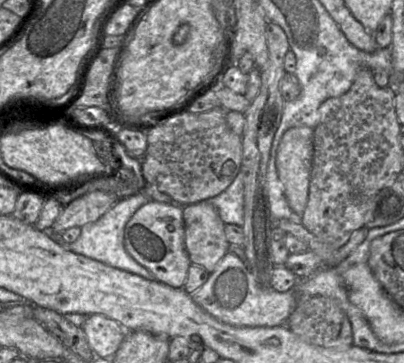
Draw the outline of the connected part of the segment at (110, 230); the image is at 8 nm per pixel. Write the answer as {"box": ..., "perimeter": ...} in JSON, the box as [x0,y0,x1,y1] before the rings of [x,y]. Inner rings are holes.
{"box":[51,183,177,281],"perimeter":[[[146,183],[142,193],[118,200],[117,203],[98,220],[82,226],[80,236],[75,242],[71,244],[62,242],[61,234],[51,234],[51,238],[63,248],[75,254],[86,256],[111,267],[118,268],[120,270],[141,276],[147,280],[154,281],[156,280],[155,276],[148,269],[139,264],[132,256],[130,256],[124,247],[124,229],[127,222],[139,208],[150,201],[157,201],[166,204],[177,204],[169,195],[159,191],[156,186],[148,185],[148,183]]]}

